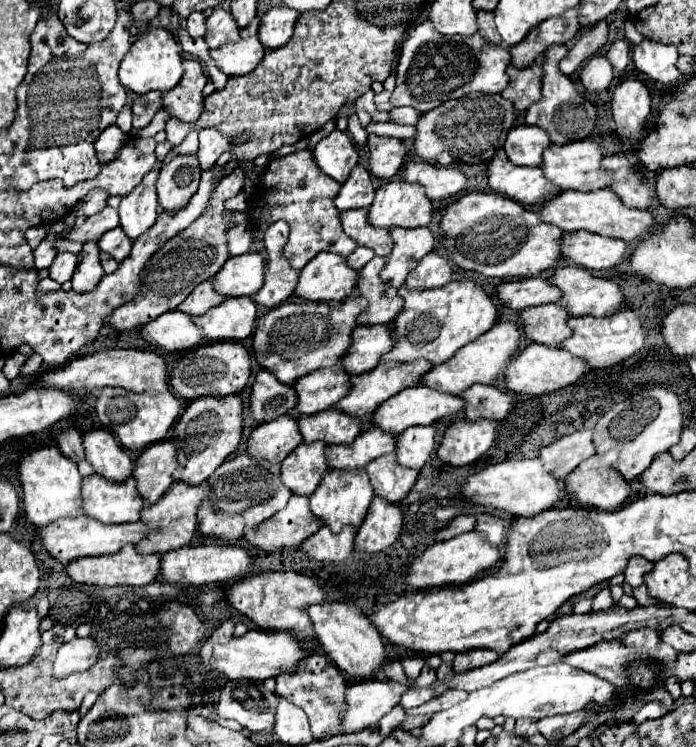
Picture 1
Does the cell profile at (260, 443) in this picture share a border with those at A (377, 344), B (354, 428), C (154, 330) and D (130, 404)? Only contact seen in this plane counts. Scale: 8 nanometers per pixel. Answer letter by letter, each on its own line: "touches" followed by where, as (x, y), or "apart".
A: apart
B: touches (300, 429)
C: apart
D: apart

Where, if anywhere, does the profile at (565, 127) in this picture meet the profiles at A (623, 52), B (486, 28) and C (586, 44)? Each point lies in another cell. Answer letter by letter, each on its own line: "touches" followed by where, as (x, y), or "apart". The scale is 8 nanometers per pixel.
A: apart
B: apart
C: touches (559, 62)

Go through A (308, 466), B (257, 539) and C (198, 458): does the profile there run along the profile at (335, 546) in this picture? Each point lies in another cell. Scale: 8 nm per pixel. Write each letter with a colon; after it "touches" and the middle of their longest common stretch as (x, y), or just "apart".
A: apart
B: touches (310, 535)
C: apart

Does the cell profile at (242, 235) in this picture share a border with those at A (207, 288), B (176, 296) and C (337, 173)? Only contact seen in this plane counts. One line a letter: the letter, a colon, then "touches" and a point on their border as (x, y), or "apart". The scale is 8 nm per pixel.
A: apart
B: touches (227, 241)
C: apart

